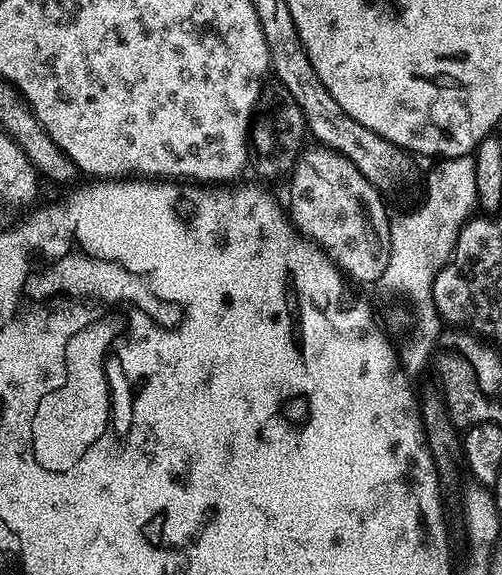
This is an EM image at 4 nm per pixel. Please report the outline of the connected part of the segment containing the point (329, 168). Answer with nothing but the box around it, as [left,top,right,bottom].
[286,146,390,285]

